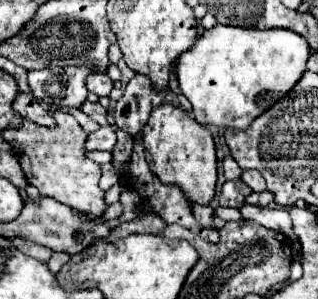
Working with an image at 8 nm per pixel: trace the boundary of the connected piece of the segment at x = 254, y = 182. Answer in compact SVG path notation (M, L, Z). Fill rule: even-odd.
M243 171L241 181L245 181L255 193L267 189L267 187L265 187L265 179L263 179L263 175L261 175L259 171Z

